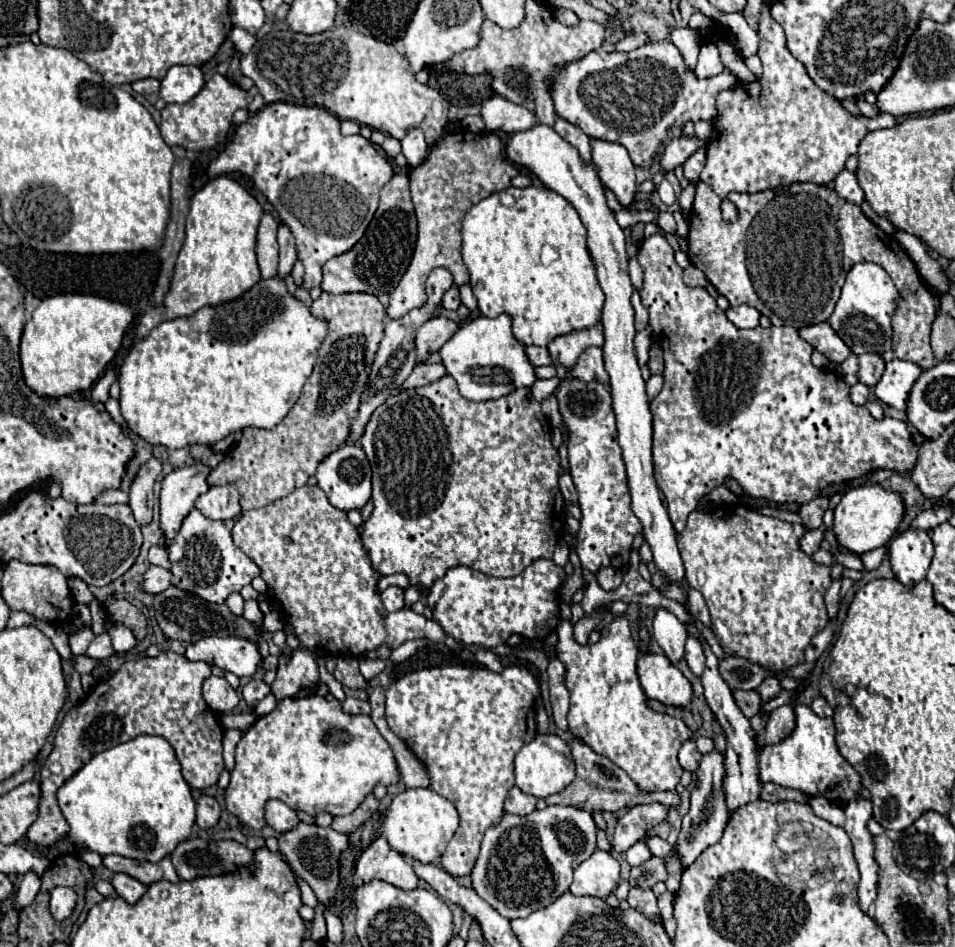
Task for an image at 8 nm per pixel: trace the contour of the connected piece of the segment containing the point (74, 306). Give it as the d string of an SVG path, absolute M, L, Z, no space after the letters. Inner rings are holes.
M55 295L41 301L21 337L21 367L37 395L63 397L89 389L119 351L125 331L135 319L131 305L97 295Z

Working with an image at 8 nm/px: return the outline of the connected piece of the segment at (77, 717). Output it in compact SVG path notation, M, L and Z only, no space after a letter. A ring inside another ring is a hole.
M163 651L155 659L125 661L111 679L95 685L89 697L81 705L75 705L57 729L55 747L41 769L39 817L29 827L27 839L37 845L51 845L65 835L67 823L55 799L57 789L95 753L131 741L137 735L165 737L175 749L181 773L193 791L207 791L213 787L225 769L221 755L223 727L213 711L209 727L209 707L201 693L201 685L207 677L211 677L211 667L207 663L195 663L185 655ZM53 763L61 765L59 773L51 771Z

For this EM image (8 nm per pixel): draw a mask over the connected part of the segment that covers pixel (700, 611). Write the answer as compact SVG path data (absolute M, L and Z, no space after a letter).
M687 587L687 597L689 597L689 611L691 611L697 619L701 619L705 627L711 627L711 621L709 621L709 609L707 609L707 605L705 605L703 595L701 595L697 589Z

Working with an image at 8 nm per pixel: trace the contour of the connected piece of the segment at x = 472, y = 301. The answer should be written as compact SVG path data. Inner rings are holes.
M463 285L463 287L459 287L459 291L461 291L461 303L463 303L465 307L469 307L471 311L475 311L475 309L477 309L477 299L475 299L471 287L469 287L469 285Z

